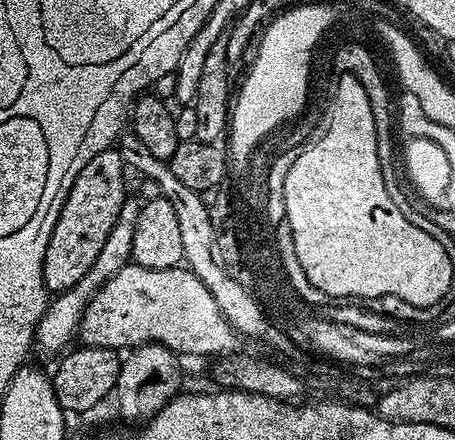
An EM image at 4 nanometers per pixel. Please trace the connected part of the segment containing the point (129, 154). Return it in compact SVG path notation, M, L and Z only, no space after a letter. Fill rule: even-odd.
M131 131L125 132L119 138L118 148L120 158L124 160L125 166L129 170L137 169L140 177L149 177L158 183L160 196L165 197L174 207L176 218L178 218L178 228L182 230L182 251L184 252L183 264L202 284L206 291L214 295L222 315L232 325L237 334L245 333L248 337L256 337L260 332L266 329L265 321L262 317L260 307L245 292L245 288L237 285L236 278L231 278L224 270L219 259L214 255L212 250L212 236L214 227L210 223L210 211L208 210L208 201L199 193L195 193L190 187L185 187L177 177L174 176L171 164L154 159L142 143Z

